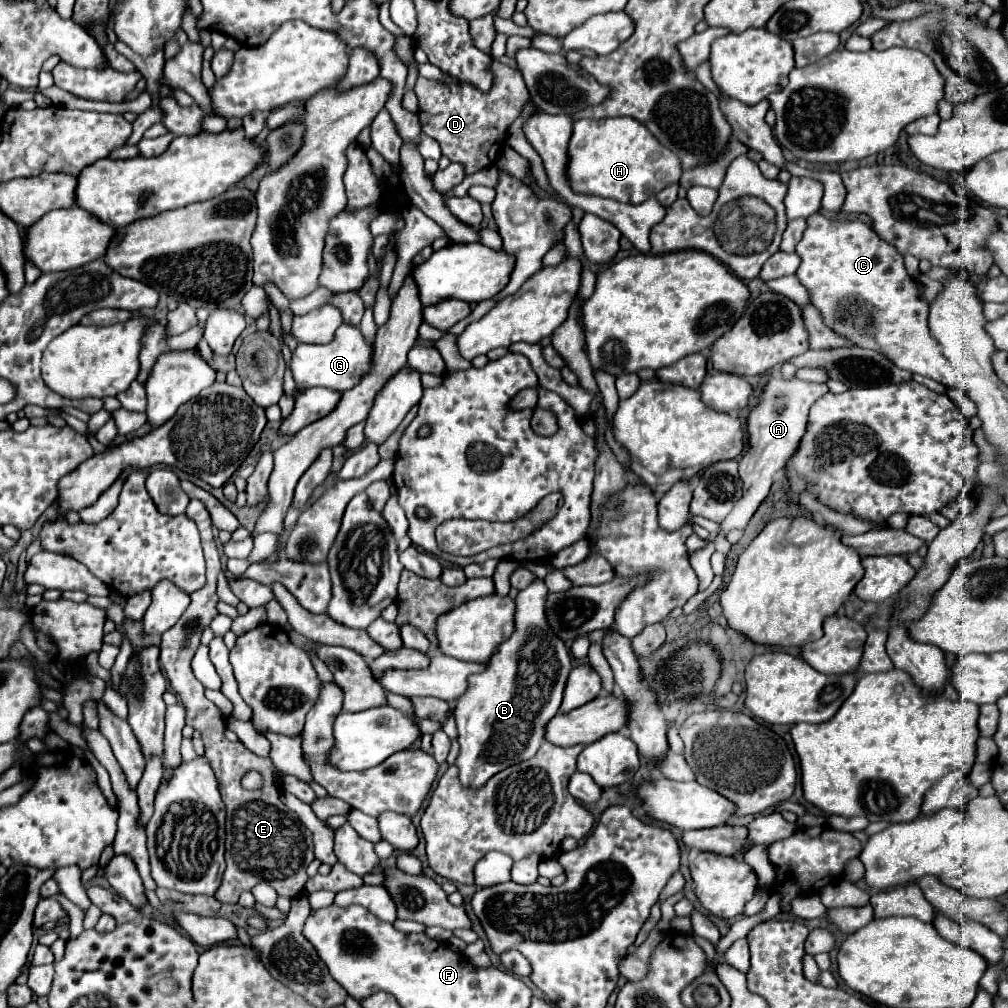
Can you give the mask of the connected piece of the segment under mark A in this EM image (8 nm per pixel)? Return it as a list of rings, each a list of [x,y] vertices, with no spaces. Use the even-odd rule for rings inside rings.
[[[771,378],[769,384],[765,386],[765,392],[761,396],[761,404],[749,414],[747,418],[747,428],[749,428],[749,450],[743,454],[741,462],[739,462],[739,478],[743,480],[743,498],[737,502],[737,506],[729,512],[729,516],[719,524],[719,532],[711,534],[705,540],[705,546],[689,552],[689,562],[695,570],[695,574],[701,580],[701,590],[705,590],[711,582],[713,582],[713,570],[711,570],[711,554],[715,552],[715,538],[717,536],[727,536],[731,530],[745,530],[747,522],[751,520],[751,516],[755,514],[755,510],[759,508],[759,504],[767,498],[771,482],[775,472],[779,472],[781,468],[785,468],[789,456],[799,448],[799,442],[805,434],[805,426],[807,426],[807,416],[809,416],[809,408],[823,396],[827,394],[827,386],[825,384],[811,384],[811,382],[801,382],[797,378],[791,380],[781,380]]]

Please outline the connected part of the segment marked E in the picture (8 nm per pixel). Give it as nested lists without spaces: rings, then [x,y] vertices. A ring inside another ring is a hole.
[[[191,500],[187,506],[189,518],[197,524],[201,532],[201,542],[205,550],[205,562],[207,562],[207,582],[203,588],[191,592],[191,604],[183,612],[183,616],[177,620],[177,624],[167,630],[161,636],[161,656],[159,664],[165,670],[165,676],[169,680],[171,690],[179,696],[181,704],[187,710],[185,722],[193,726],[197,732],[201,732],[201,740],[205,744],[205,758],[209,760],[215,778],[219,782],[221,798],[227,806],[227,842],[225,842],[225,860],[227,870],[223,872],[221,886],[217,888],[215,898],[221,904],[237,904],[239,894],[245,890],[253,890],[255,884],[269,884],[275,888],[279,896],[295,898],[305,890],[307,882],[307,866],[315,858],[313,856],[313,834],[303,826],[303,822],[293,814],[281,800],[279,800],[279,784],[273,780],[273,762],[269,758],[255,756],[251,750],[247,750],[241,742],[229,742],[223,736],[223,730],[227,726],[225,718],[221,716],[219,708],[207,700],[205,690],[201,682],[191,672],[191,660],[201,644],[201,634],[205,628],[209,628],[211,620],[219,614],[217,612],[217,576],[221,572],[219,552],[213,540],[213,526],[209,512],[201,502]],[[249,770],[259,770],[265,778],[265,786],[261,790],[249,792],[241,786],[241,776]]]

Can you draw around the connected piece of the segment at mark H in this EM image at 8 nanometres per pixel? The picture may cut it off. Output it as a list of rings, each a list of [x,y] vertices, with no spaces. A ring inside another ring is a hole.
[[[583,118],[573,124],[569,142],[569,178],[577,192],[639,204],[657,196],[663,188],[679,184],[681,174],[683,168],[677,154],[661,146],[661,142],[633,118]]]

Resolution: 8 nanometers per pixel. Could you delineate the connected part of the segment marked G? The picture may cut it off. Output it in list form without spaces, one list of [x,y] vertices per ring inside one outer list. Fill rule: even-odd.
[[[341,324],[339,330],[335,332],[333,340],[327,344],[299,344],[291,352],[289,370],[293,374],[295,388],[299,392],[305,392],[313,386],[343,392],[347,388],[353,388],[359,382],[361,374],[367,372],[369,362],[371,362],[371,344],[367,344],[363,340],[363,334],[359,332],[359,328],[349,326],[349,324]]]

